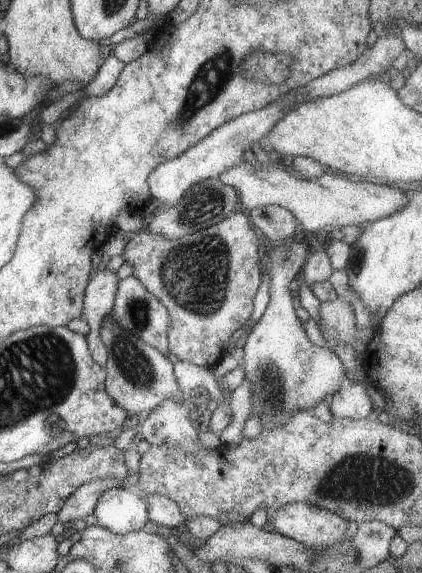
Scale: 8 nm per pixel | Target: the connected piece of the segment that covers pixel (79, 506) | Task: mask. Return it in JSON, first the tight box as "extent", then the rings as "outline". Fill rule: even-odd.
{"extent":[56,479,120,523],"outline":[[[100,479],[81,484],[72,494],[69,494],[56,513],[57,520],[62,523],[68,520],[84,519],[93,512],[98,495],[104,490],[116,487],[120,484],[117,479]]]}

